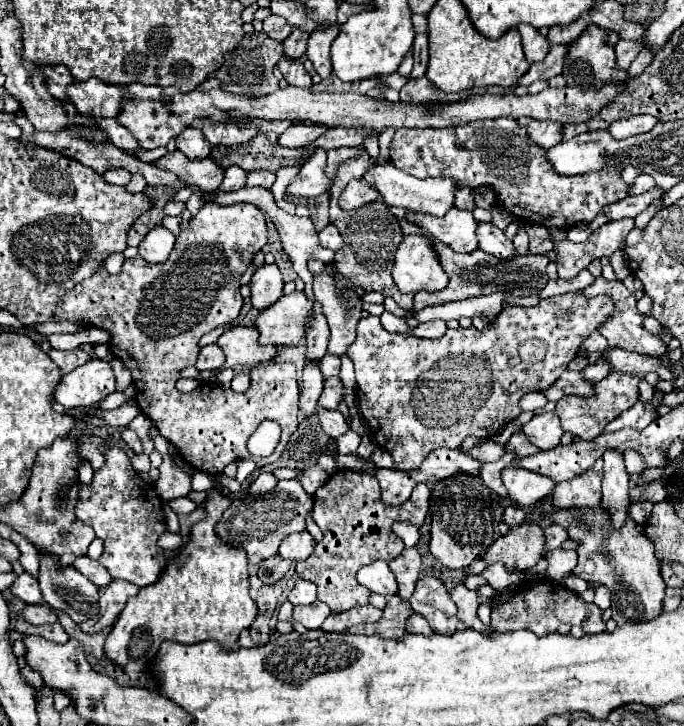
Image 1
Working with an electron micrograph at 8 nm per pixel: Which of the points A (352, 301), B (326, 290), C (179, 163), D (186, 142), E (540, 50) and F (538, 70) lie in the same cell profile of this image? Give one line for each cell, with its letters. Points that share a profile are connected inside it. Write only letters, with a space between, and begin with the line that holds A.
A B
C
D
E
F

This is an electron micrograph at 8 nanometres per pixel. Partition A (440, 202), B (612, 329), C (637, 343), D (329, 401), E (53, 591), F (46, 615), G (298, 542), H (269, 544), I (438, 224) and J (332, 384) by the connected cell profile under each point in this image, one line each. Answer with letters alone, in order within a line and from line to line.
A
B C
D J
E
F
G
H
I

